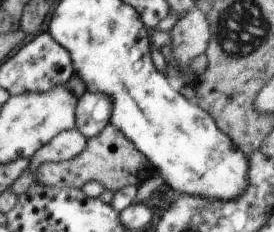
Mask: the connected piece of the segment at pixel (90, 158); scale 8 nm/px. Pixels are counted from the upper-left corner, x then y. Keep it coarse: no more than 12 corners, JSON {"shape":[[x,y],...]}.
{"shape":[[112,124],[68,162],[42,163],[38,186],[117,191],[151,162]]}

